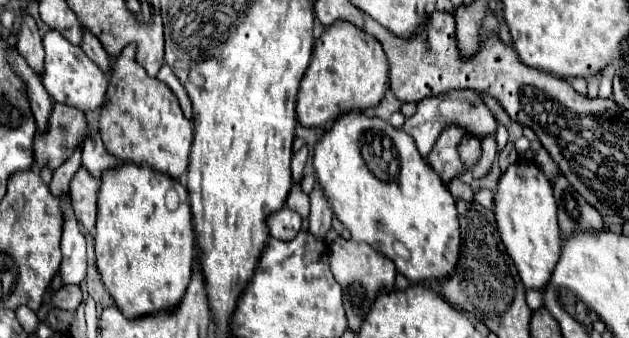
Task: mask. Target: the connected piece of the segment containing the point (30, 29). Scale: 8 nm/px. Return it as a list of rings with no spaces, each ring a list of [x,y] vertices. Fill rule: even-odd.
[[[32,17],[22,19],[22,27],[18,33],[18,53],[26,59],[26,63],[36,71],[38,75],[44,71],[44,47],[40,31]]]

